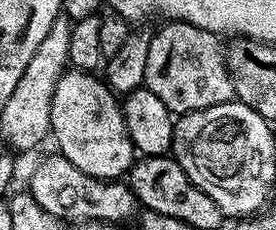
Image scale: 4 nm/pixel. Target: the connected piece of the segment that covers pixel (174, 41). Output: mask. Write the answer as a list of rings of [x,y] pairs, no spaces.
[[[174,20],[172,22],[165,22],[160,25],[162,28],[155,31],[150,35],[149,41],[151,42],[151,50],[147,50],[147,74],[145,75],[144,87],[151,90],[151,94],[155,94],[155,98],[159,98],[159,102],[163,102],[163,106],[167,106],[167,110],[174,114],[184,114],[187,112],[194,112],[195,110],[203,110],[204,108],[210,108],[211,106],[219,106],[220,104],[230,103],[234,99],[233,87],[231,86],[231,78],[229,77],[229,71],[225,65],[225,53],[226,49],[221,48],[218,33],[208,32],[203,30],[199,26],[191,26],[187,22],[179,22]]]

